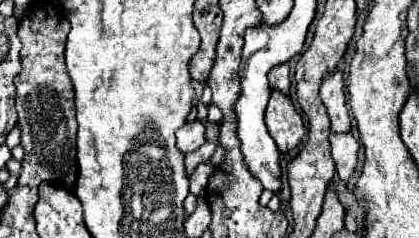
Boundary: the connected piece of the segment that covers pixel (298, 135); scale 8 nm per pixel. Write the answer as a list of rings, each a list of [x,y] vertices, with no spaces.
[[[272,90],[272,96],[268,100],[266,126],[280,152],[286,152],[298,146],[306,132],[302,116],[296,112],[292,100],[280,90]]]

